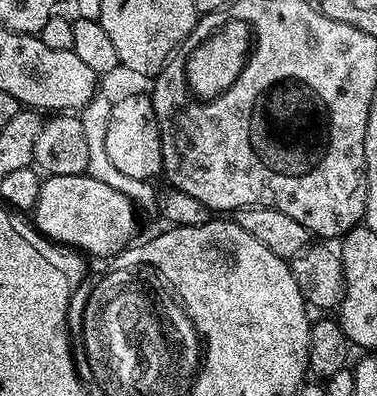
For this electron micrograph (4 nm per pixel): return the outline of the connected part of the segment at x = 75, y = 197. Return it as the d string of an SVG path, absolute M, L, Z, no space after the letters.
M88 172L75 176L48 175L42 181L37 206L31 211L36 229L49 241L97 258L119 253L136 236L137 217L139 211L130 198L115 192L111 184L95 180Z

